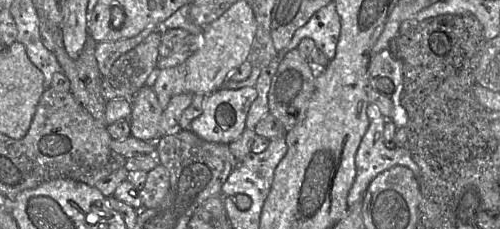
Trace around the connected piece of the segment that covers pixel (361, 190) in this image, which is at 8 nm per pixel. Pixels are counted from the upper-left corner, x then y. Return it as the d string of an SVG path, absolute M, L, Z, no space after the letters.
M369 103L367 107L367 116L369 119L369 126L361 139L355 156L356 177L347 197L347 203L349 207L354 205L354 203L357 201L362 201L370 182L378 174L387 169L390 169L391 167L406 166L412 170L417 180L420 175L420 169L418 165L413 161L410 151L407 147L404 146L389 149L385 146L383 132L386 118L382 115L379 108L376 105Z

